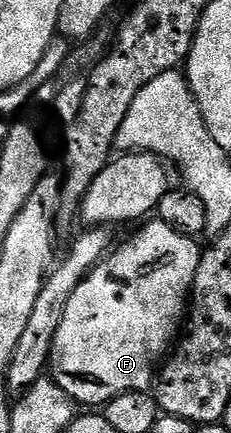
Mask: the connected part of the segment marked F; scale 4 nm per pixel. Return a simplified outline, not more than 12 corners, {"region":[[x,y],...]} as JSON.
{"region":[[159,220],[72,293],[50,359],[84,408],[153,389],[202,246]]}

